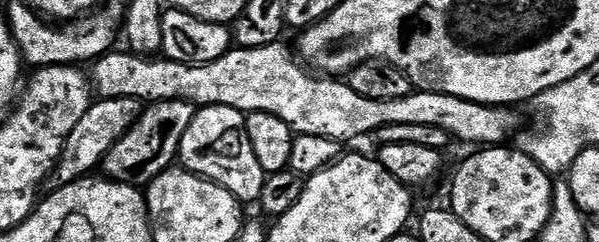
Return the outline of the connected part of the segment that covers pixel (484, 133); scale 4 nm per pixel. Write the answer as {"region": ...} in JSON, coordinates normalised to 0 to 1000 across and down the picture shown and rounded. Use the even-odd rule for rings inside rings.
{"region":[[[471,178],[432,202],[391,194],[346,269],[309,269],[215,211],[197,215],[185,211],[155,256],[154,351],[165,405],[227,409],[239,426],[311,417],[326,442],[372,434],[409,471],[446,467],[474,492],[492,554],[528,558],[573,591],[609,550],[629,554],[641,525],[673,517],[731,525],[760,587],[780,583],[791,599],[785,607],[831,607],[850,587],[845,579],[851,562],[853,579],[868,533],[856,446],[803,434],[740,384],[688,376],[674,409],[608,409],[608,393],[594,393],[576,331],[526,310],[496,264],[491,273]]]}

